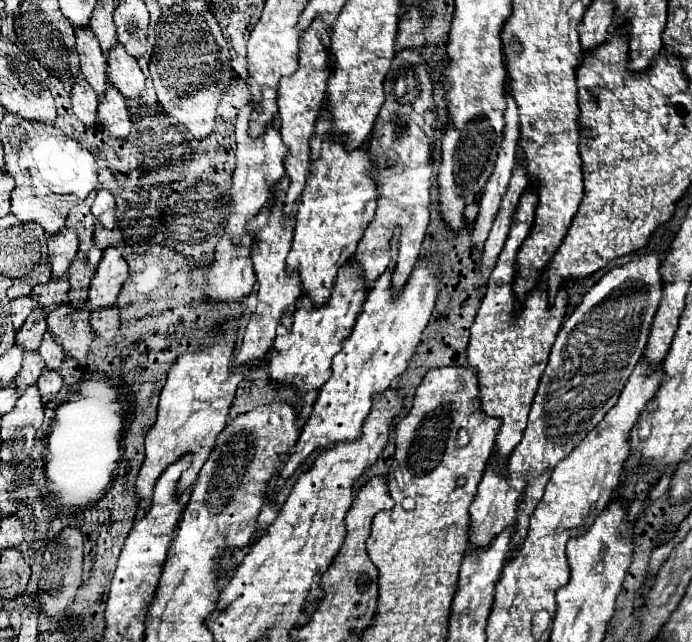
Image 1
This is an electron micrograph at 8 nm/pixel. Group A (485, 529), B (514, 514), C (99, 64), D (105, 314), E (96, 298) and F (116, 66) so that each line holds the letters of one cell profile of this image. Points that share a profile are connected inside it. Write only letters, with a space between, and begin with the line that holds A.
A B
C
D
E
F

